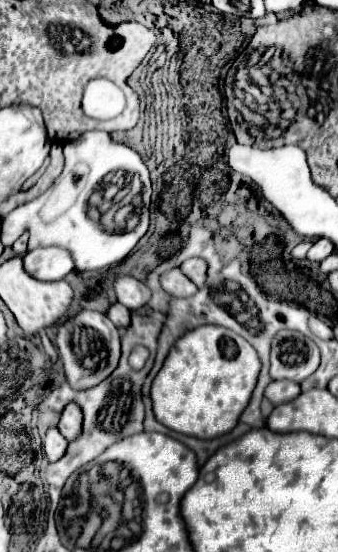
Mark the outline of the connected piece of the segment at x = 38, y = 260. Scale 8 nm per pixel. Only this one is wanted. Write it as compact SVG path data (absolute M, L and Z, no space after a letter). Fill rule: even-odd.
M40 247L40 249L28 251L22 257L22 263L26 273L40 281L64 279L74 269L74 261L70 253L60 247Z

